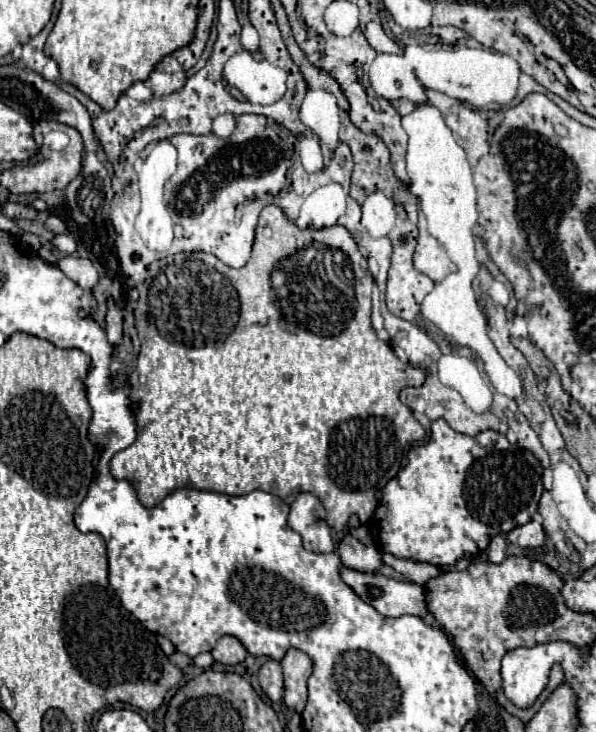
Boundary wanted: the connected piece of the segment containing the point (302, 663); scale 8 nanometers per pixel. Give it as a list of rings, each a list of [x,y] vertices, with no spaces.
[[[290,649],[282,659],[284,669],[284,705],[300,713],[306,705],[306,681],[312,673],[312,659],[298,649]]]

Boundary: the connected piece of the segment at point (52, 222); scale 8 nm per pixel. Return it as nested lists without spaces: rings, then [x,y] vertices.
[[[48,215],[48,219],[44,221],[44,227],[48,229],[48,231],[52,231],[52,233],[64,233],[66,231],[66,225],[64,225],[64,221],[60,219],[60,217],[56,217],[56,215]]]

